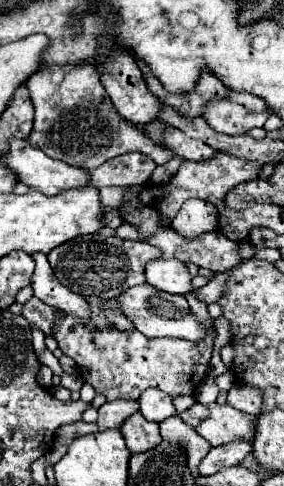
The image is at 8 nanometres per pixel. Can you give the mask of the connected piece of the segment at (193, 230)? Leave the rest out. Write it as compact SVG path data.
M186 200L180 212L176 214L172 228L186 238L194 238L204 232L212 232L216 230L216 208L210 206L210 202Z

